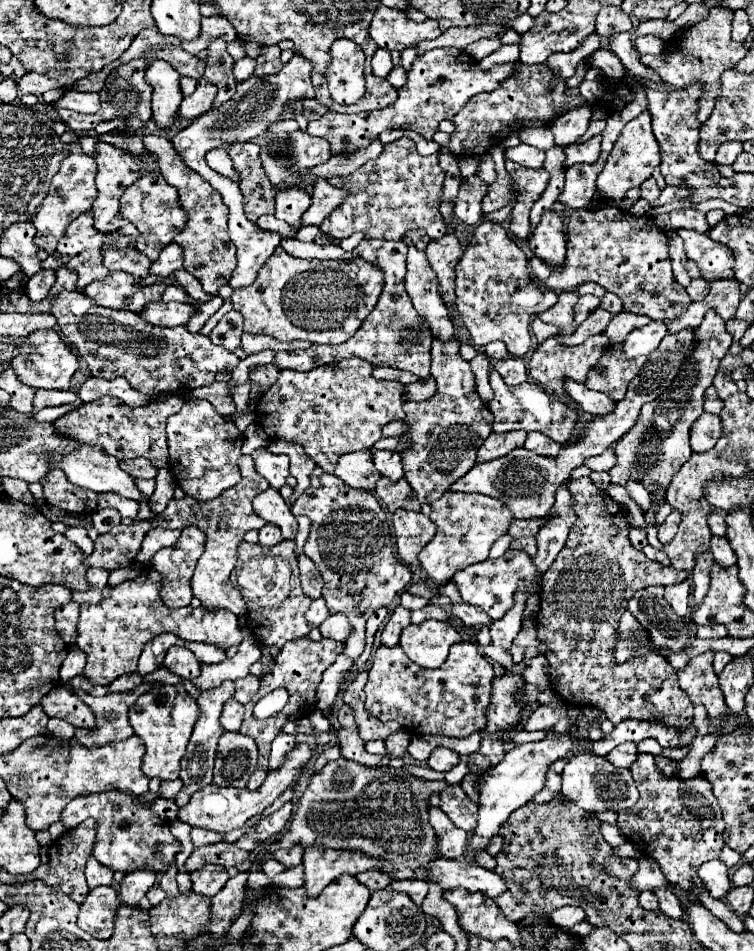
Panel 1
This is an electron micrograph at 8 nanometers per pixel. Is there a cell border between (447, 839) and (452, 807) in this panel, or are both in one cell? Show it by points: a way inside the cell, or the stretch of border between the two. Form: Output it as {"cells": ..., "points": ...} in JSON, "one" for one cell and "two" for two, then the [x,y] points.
{"cells":"two","points":[[439,807],[450,818],[454,826],[470,834]]}

